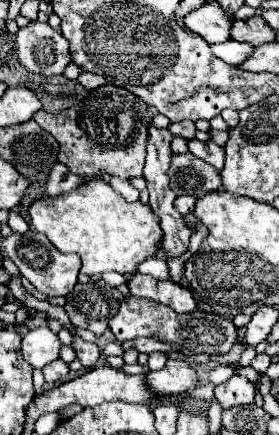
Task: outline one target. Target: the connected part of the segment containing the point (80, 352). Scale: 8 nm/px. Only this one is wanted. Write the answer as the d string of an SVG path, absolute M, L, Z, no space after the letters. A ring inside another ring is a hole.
M74 337L74 351L76 357L82 361L82 367L92 369L100 357L100 349L96 343L88 343L82 337Z

